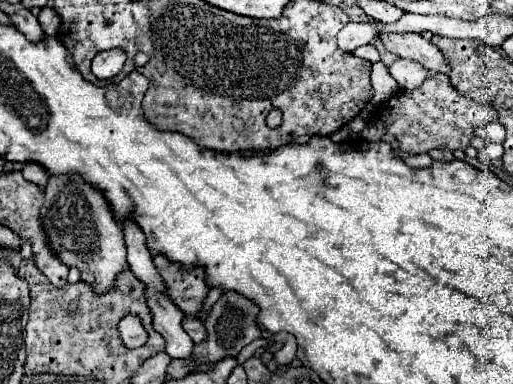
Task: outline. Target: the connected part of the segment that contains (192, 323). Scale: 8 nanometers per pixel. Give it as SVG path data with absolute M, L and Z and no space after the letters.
M184 318L182 326L184 326L184 330L188 332L188 336L190 336L196 344L200 344L202 340L206 340L206 328L204 328L204 324L202 324L200 318Z

